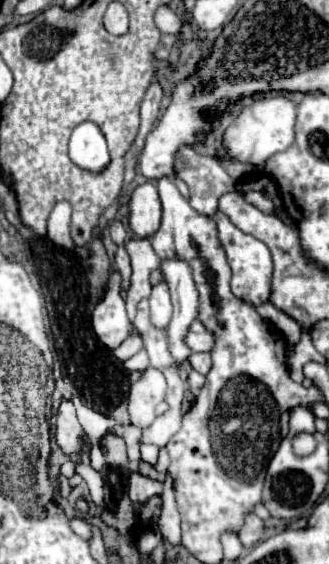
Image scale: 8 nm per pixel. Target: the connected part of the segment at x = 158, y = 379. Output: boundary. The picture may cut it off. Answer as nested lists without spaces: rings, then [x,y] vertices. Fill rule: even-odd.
[[[149,367],[143,377],[131,387],[129,395],[129,415],[131,423],[139,429],[145,429],[155,419],[155,407],[165,399],[165,377],[161,371]]]

